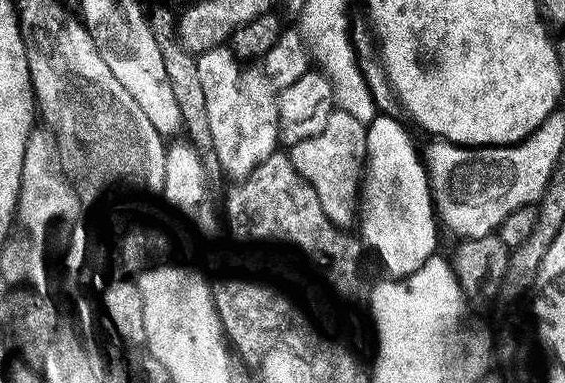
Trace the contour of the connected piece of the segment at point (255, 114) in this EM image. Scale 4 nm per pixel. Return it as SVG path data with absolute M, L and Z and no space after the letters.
M228 45L216 46L196 55L199 79L203 84L207 119L215 153L224 173L230 179L246 178L267 156L279 146L277 137L278 91L267 80L264 69L246 64L233 55Z

